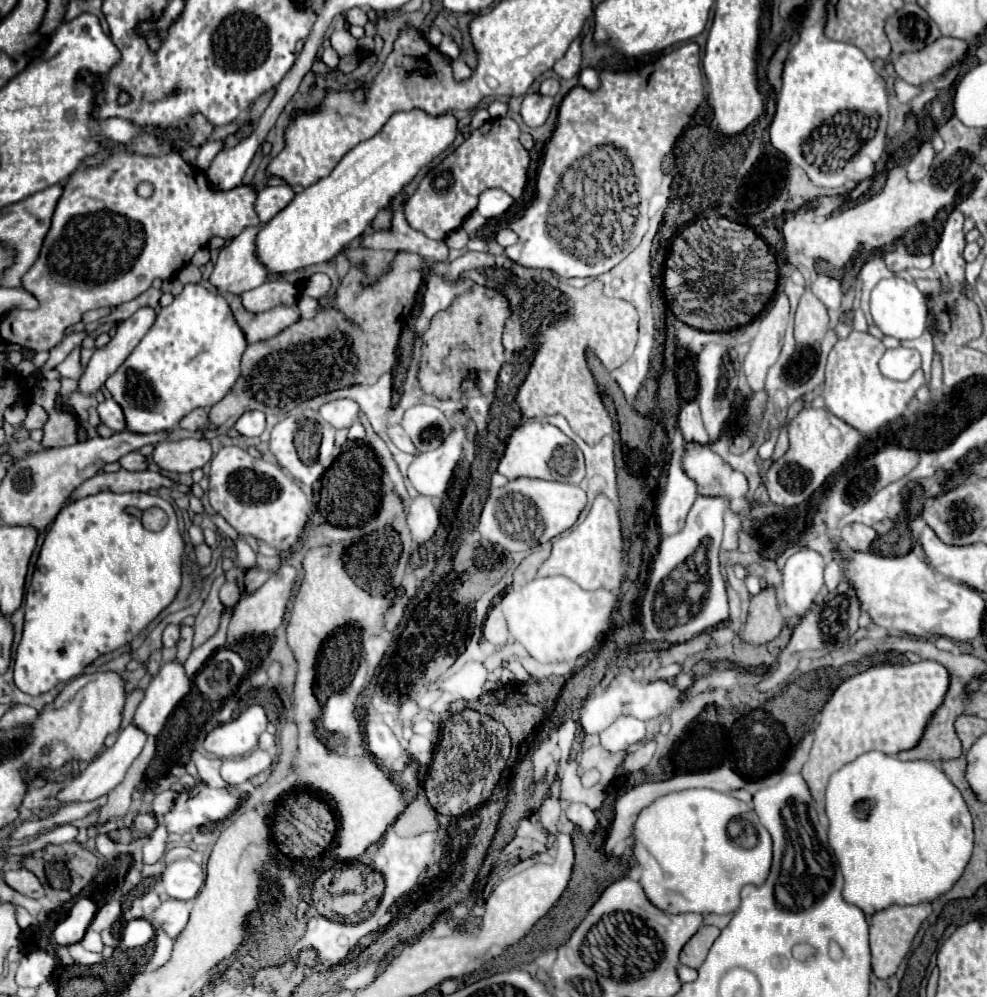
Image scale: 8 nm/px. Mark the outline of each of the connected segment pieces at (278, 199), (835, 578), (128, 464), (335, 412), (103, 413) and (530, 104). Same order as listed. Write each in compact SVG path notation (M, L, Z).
M288 184L270 186L258 192L256 196L256 214L262 224L266 224L270 218L274 218L282 208L288 206L288 202L294 198L294 192Z
M828 562L826 570L824 570L824 582L828 590L834 590L840 584L842 576L840 576L840 566L836 562Z
M130 452L130 454L122 456L120 464L124 470L146 470L148 468L148 460L140 452Z
M350 398L342 400L332 400L324 406L320 406L320 414L324 420L328 420L334 428L348 428L356 422L358 414L358 404Z
M106 398L102 404L98 404L98 414L100 414L100 420L108 428L112 428L114 432L122 432L126 428L124 412L122 412L122 408L112 398Z
M528 94L522 102L520 108L520 116L524 120L526 126L542 126L548 118L548 112L552 108L554 100L550 96L542 96L542 94Z

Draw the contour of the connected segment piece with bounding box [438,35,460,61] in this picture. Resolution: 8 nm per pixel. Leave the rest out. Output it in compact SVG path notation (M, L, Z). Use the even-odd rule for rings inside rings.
M444 36L438 49L443 54L446 54L452 61L457 59L460 55L460 49L457 44L453 41L451 36Z

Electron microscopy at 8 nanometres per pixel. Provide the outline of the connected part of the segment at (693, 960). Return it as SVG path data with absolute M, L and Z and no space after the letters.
M702 926L702 928L688 940L688 944L684 946L684 950L680 952L680 962L682 962L684 966L698 968L698 966L704 962L704 958L706 958L706 954L708 954L710 946L714 944L714 940L716 940L718 936L720 936L720 930L718 930L716 926Z

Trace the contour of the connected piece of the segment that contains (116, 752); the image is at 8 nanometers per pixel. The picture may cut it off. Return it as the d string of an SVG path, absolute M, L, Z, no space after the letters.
M130 722L130 724L118 734L118 740L116 740L116 744L114 744L112 748L106 748L100 756L96 756L96 758L86 766L84 772L80 772L74 780L70 780L70 782L58 792L60 802L62 802L62 804L68 804L68 802L76 802L76 800L94 800L94 798L98 798L98 796L108 794L112 788L116 788L116 786L122 782L126 770L130 768L130 764L132 764L132 762L138 758L138 754L142 752L142 748L144 748L144 744L146 744L146 738L148 738L146 732L140 730L134 722Z

